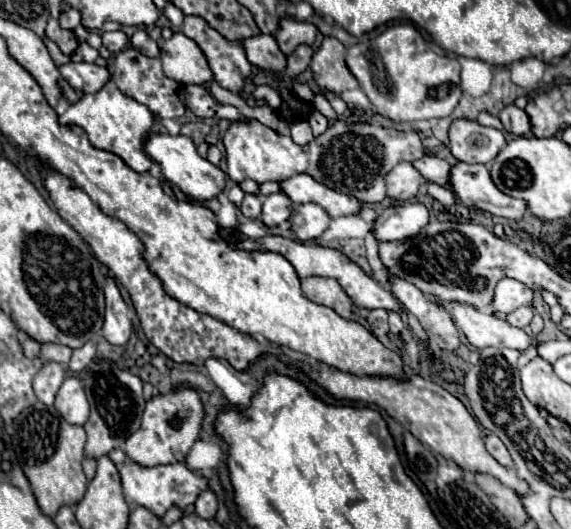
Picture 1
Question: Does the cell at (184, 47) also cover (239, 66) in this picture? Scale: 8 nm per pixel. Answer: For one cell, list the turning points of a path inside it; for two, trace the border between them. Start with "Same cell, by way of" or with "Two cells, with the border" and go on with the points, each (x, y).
Two cells, with the border (180, 30), (189, 39), (193, 39), (206, 55), (214, 73), (214, 80)

